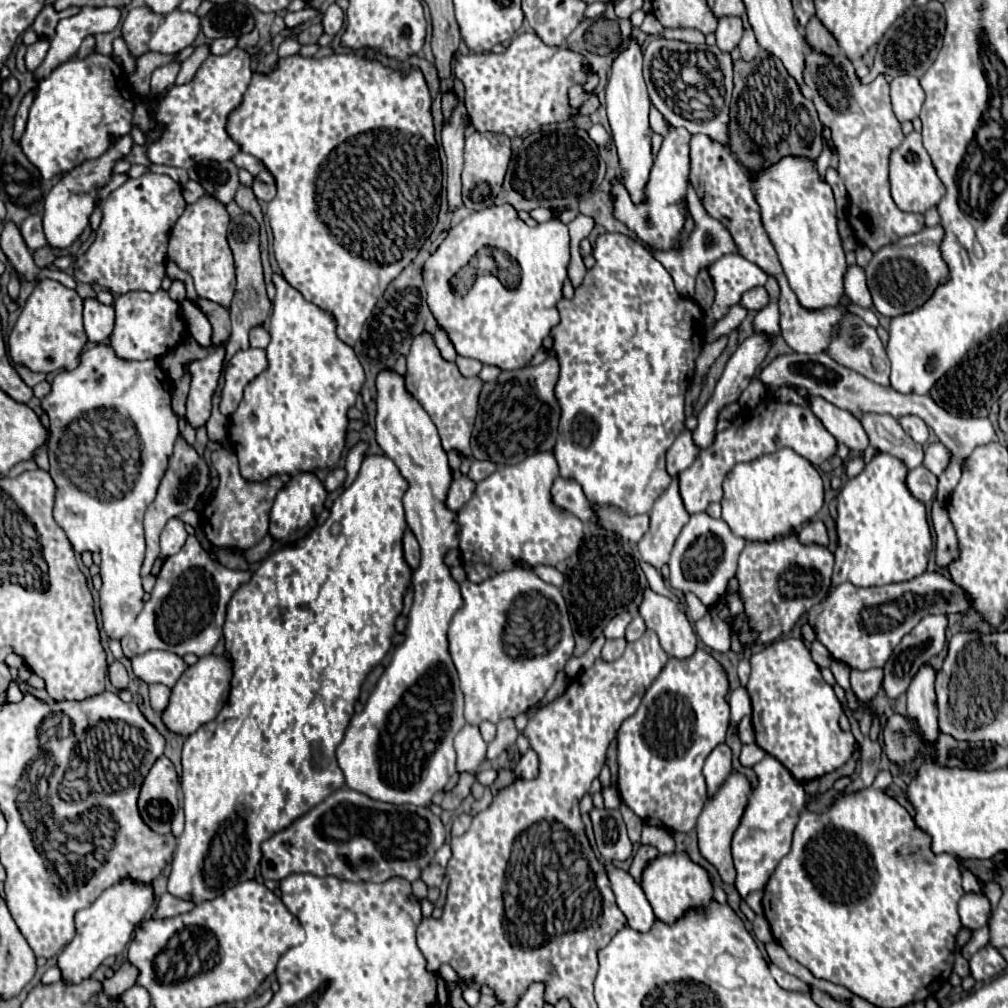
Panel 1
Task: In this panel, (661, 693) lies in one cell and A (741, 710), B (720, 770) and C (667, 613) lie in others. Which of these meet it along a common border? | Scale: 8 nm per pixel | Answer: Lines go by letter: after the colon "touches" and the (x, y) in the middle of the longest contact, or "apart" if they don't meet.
A: touches (729, 707)
B: touches (703, 766)
C: touches (685, 658)

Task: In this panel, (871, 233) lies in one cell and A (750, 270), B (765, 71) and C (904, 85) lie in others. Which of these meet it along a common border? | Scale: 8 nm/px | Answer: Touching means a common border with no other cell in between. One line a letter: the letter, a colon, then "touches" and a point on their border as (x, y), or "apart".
A: apart
B: touches (816, 112)
C: touches (891, 106)

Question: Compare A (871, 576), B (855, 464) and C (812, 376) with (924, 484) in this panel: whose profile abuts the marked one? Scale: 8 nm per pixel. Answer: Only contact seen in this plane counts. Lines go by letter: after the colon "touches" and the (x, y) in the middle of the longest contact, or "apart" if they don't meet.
A: touches (910, 490)
B: apart
C: touches (937, 487)

